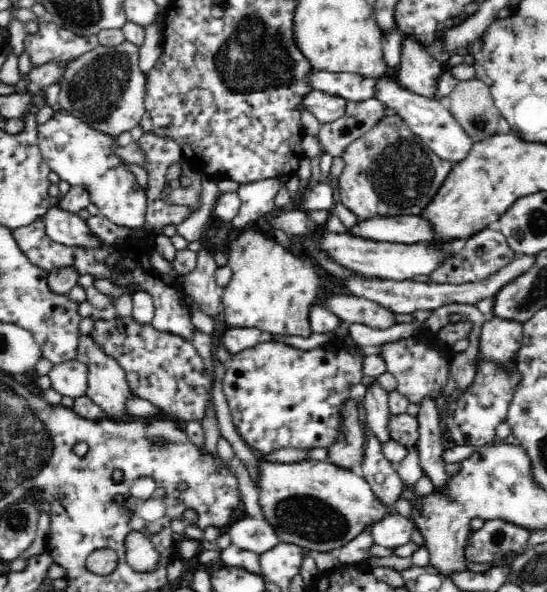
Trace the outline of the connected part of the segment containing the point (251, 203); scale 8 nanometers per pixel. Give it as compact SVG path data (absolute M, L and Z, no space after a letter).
M279 178L258 180L251 184L240 184L236 193L239 195L241 204L237 216L231 220L234 228L246 228L254 226L255 220L273 212L275 208L275 196L279 192L282 183Z

